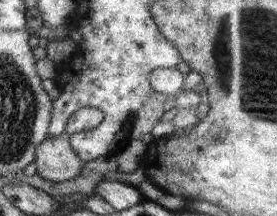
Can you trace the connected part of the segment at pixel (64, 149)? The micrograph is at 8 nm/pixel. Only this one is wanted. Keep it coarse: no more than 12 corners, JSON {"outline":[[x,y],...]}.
{"outline":[[69,133],[47,135],[35,151],[37,174],[52,182],[80,175],[84,161]]}

